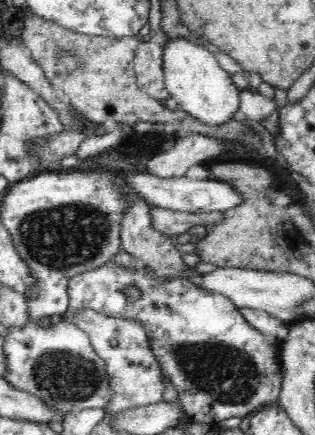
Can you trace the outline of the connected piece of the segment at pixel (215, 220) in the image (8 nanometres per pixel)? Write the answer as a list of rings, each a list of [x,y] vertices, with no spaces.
[[[150,206],[153,227],[166,235],[188,232],[195,226],[211,227],[225,221],[225,212],[184,212]]]

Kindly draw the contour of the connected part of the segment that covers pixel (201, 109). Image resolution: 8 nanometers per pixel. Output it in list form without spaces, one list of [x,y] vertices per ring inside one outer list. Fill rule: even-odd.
[[[182,37],[169,39],[163,49],[165,90],[170,93],[170,98],[178,102],[178,108],[205,126],[224,126],[230,122],[240,108],[241,89],[234,85],[228,72],[220,67],[216,55],[206,47]]]

